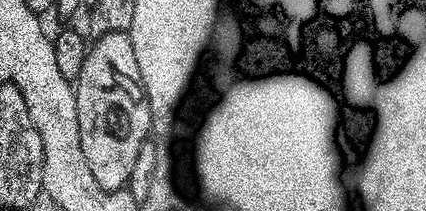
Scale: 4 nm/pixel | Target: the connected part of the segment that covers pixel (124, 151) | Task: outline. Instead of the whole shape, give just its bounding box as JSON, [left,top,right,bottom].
[74,32,152,192]

